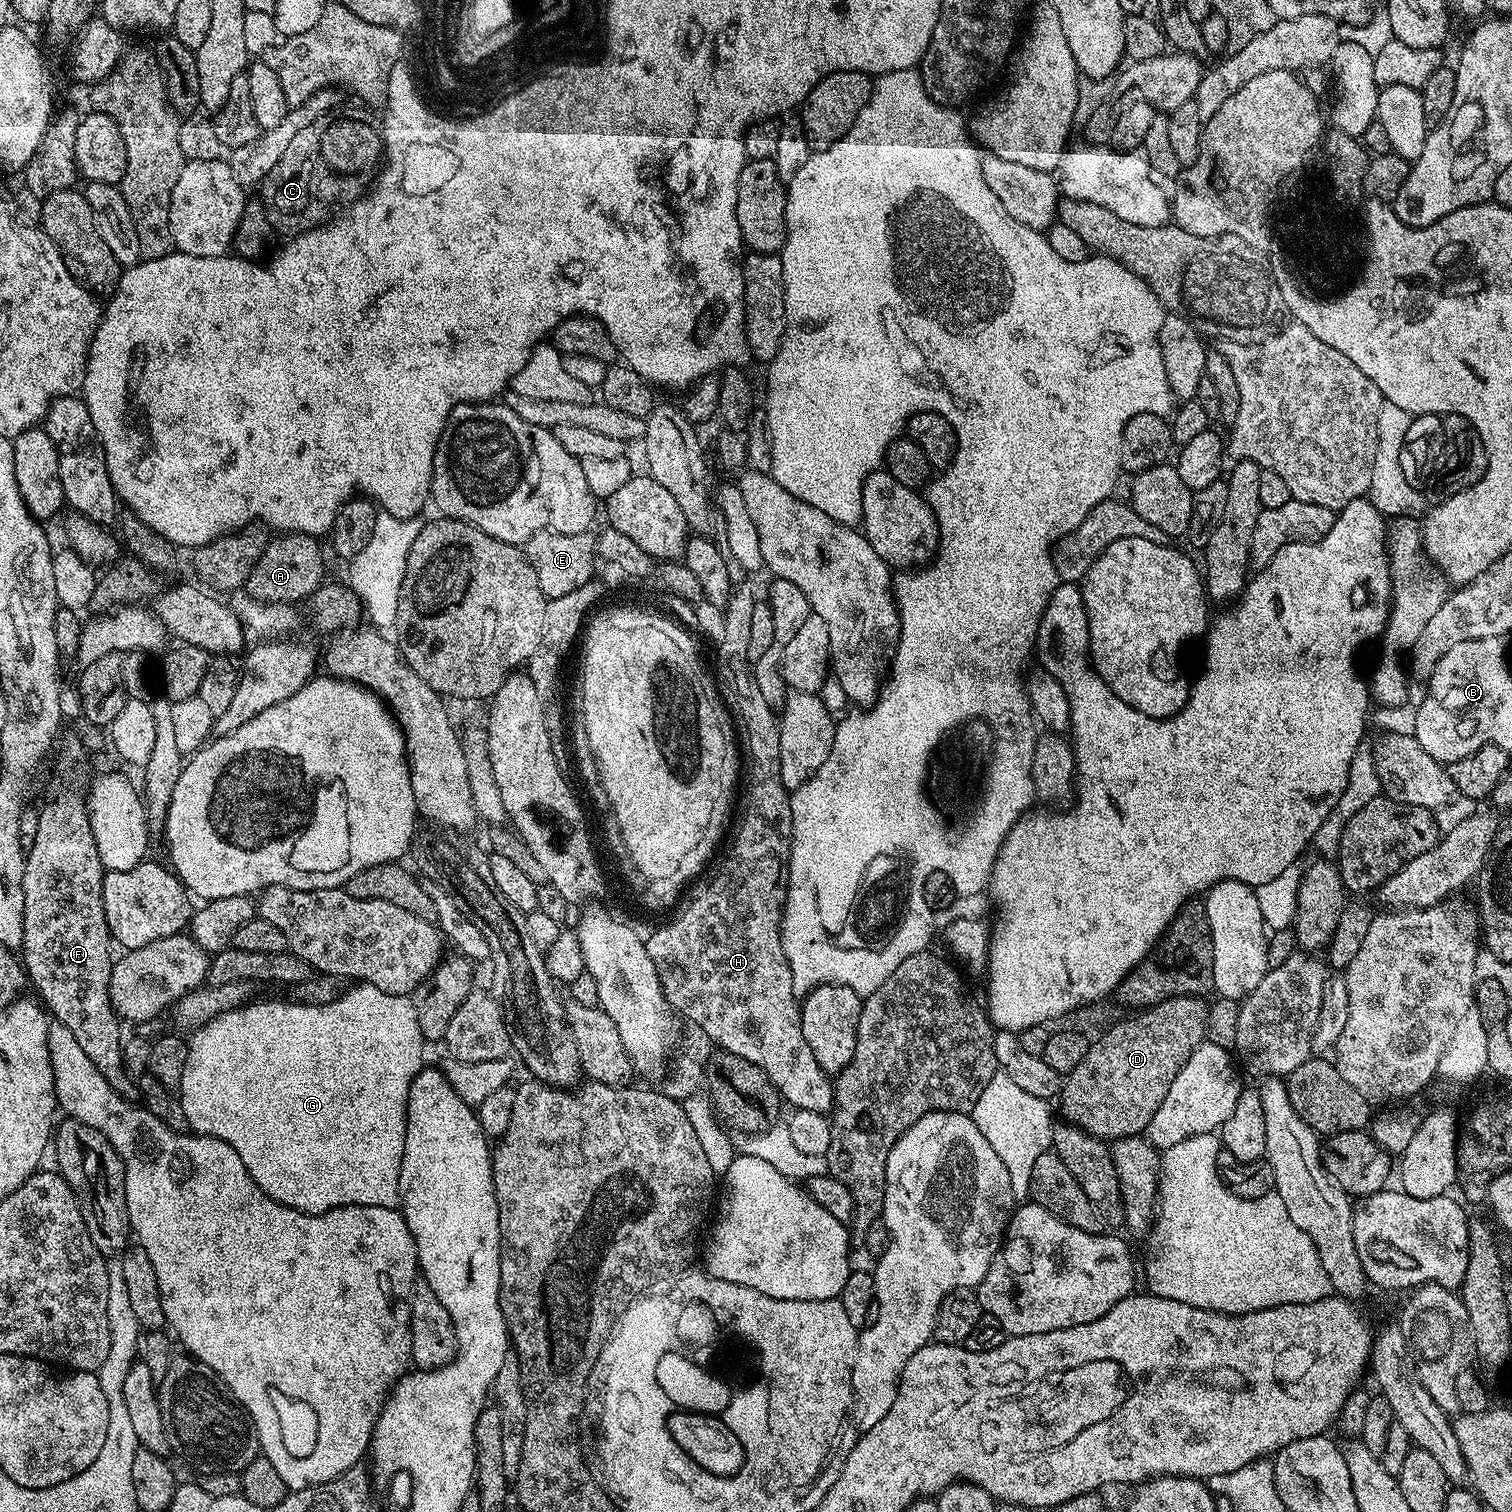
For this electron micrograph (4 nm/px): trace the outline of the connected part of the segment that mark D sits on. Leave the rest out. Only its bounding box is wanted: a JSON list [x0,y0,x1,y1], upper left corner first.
[1058,996,1208,1142]

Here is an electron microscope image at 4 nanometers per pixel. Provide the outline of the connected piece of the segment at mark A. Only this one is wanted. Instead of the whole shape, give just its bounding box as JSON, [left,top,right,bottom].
[246,532,324,605]

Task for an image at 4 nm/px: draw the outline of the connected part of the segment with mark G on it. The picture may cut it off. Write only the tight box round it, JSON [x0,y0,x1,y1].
[180,983,426,1216]

